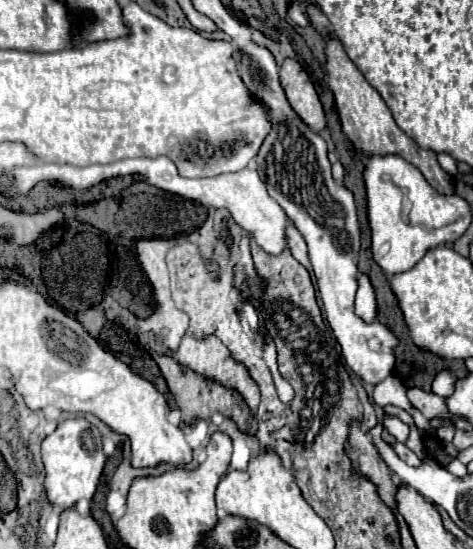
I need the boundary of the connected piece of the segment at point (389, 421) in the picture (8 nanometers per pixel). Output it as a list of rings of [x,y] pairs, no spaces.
[[[384,416],[384,428],[388,428],[388,432],[398,440],[398,442],[406,442],[408,440],[408,434],[410,434],[410,428],[404,424],[404,422],[400,422],[398,418],[394,418],[394,416]]]

